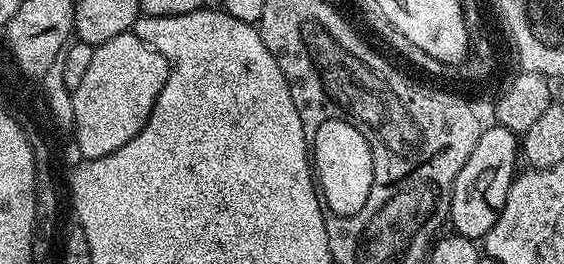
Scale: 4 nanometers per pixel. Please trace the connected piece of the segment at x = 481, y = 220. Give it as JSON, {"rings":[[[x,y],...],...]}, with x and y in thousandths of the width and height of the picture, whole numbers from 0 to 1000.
{"rings":[[[881,473],[863,477],[851,534],[844,534],[844,564],[837,564],[830,610],[823,610],[823,640],[809,655],[809,686],[801,701],[794,845],[805,856],[800,860],[803,886],[842,913],[860,909],[872,852],[879,852],[883,811],[894,792],[901,716],[915,674],[911,629],[917,617],[922,617],[920,515]]]}

